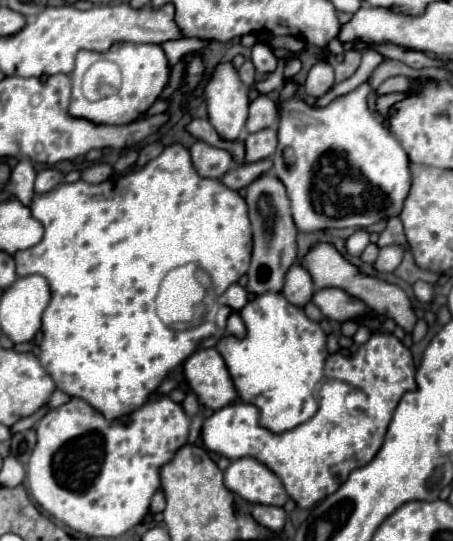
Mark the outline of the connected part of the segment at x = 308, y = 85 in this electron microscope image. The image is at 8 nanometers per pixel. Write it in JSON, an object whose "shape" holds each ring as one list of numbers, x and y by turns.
{"shape":[[319,61,311,67,307,81,305,81,305,93,311,97,323,97,333,87,333,67,325,61]]}

